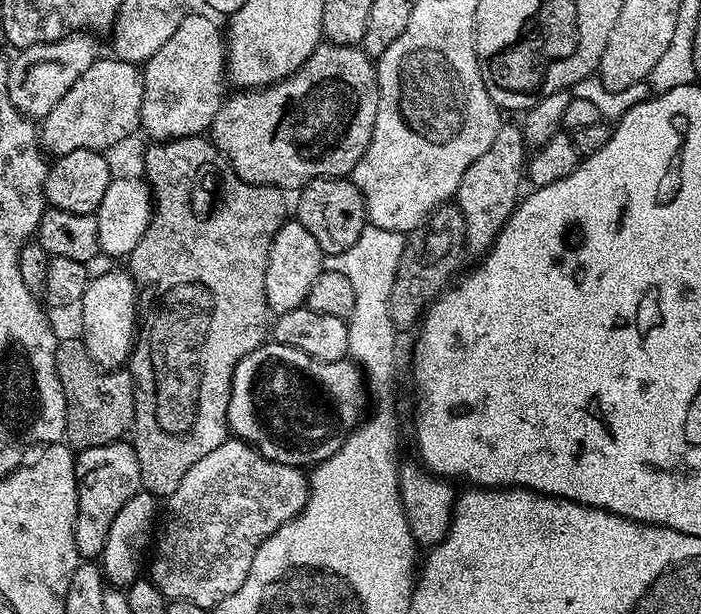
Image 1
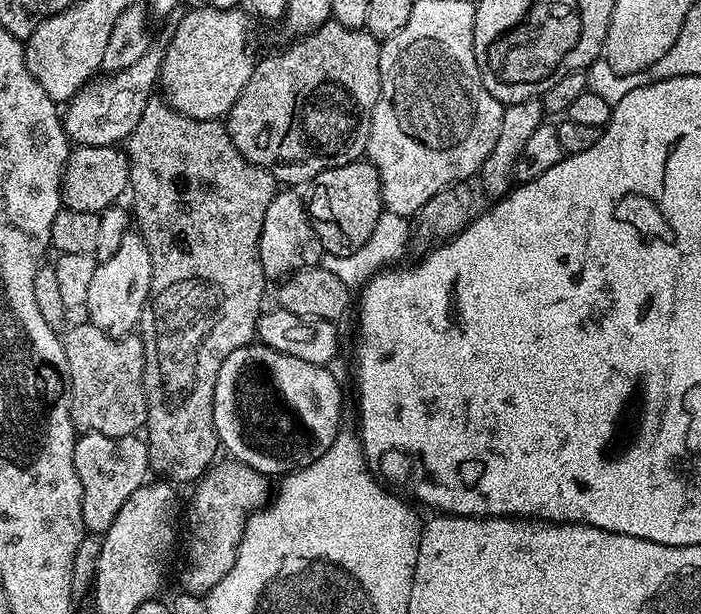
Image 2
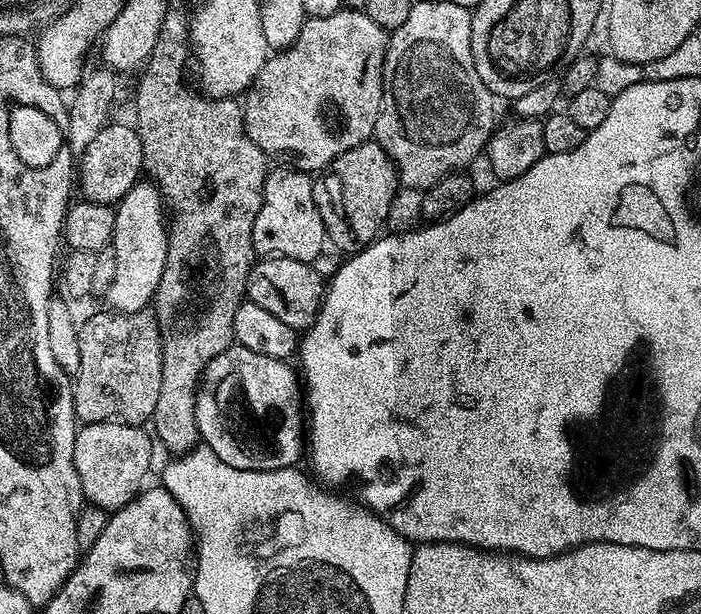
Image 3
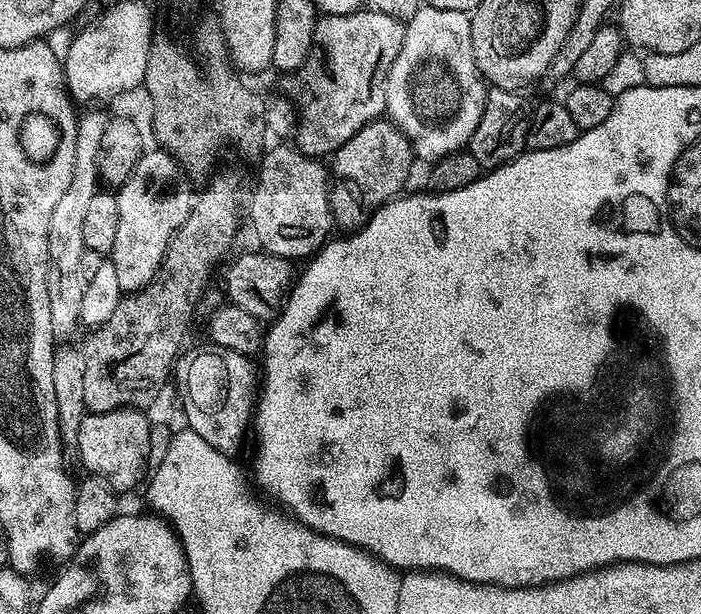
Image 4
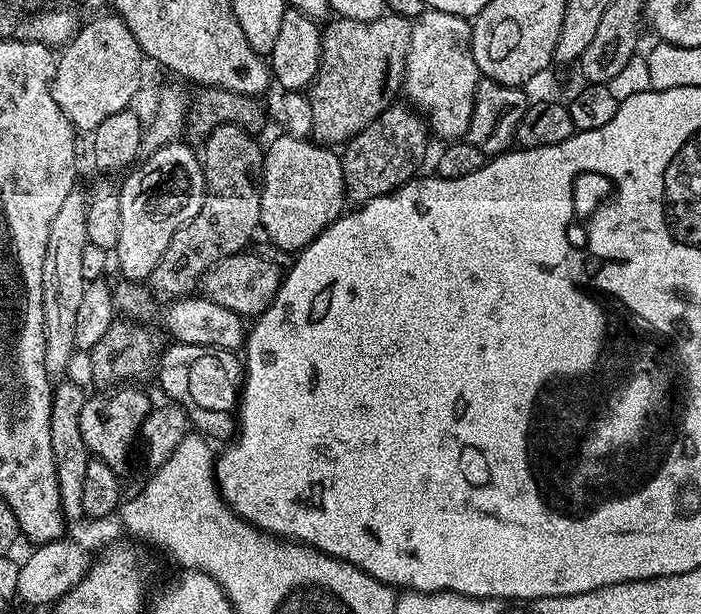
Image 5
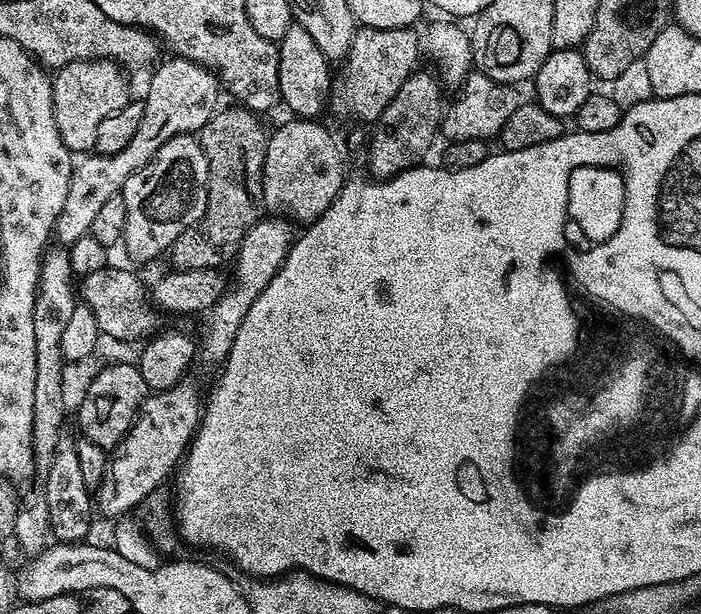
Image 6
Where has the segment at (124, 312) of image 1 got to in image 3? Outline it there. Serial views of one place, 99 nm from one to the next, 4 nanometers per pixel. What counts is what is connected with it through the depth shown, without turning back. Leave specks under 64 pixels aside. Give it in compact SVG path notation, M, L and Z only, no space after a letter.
M137 182L115 205L114 234L110 245L114 254L114 282L106 293L107 307L113 312L143 312L153 303L168 253L166 205L156 185Z

